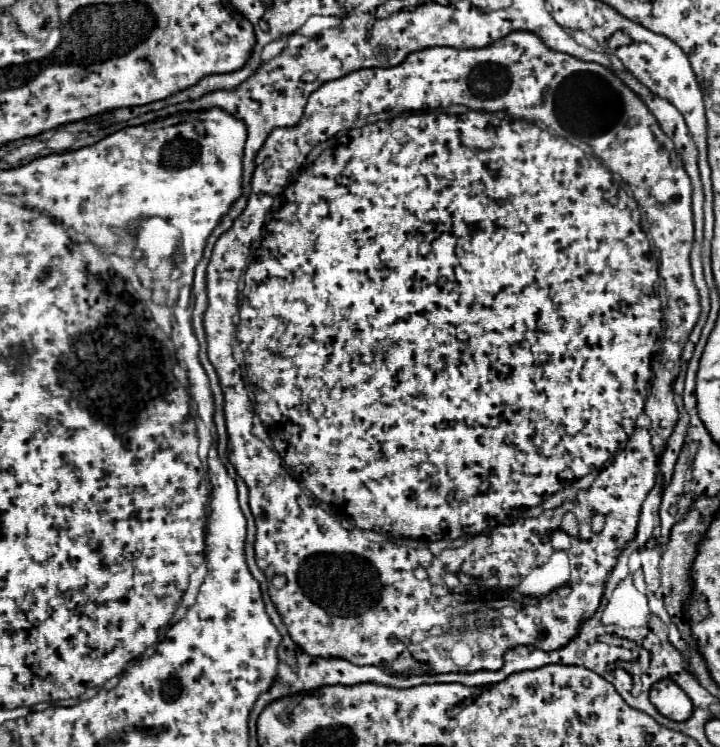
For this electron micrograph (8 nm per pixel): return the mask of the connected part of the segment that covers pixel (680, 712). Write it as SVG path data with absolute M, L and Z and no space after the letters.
M660 679L652 685L650 701L662 715L674 721L686 721L692 715L690 697L670 679Z

